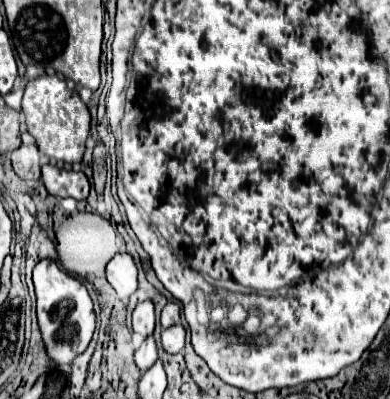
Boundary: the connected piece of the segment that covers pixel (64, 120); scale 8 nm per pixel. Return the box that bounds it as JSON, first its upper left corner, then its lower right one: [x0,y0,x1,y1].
[23,76,89,162]

